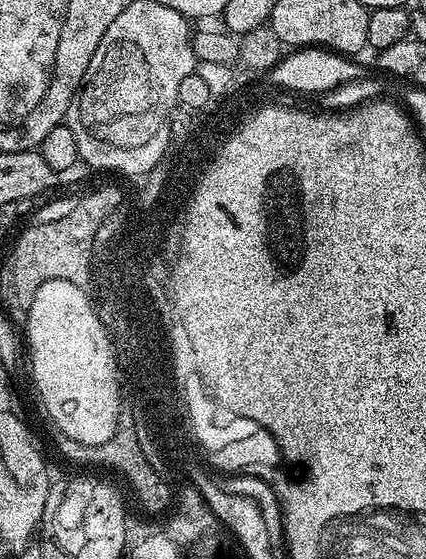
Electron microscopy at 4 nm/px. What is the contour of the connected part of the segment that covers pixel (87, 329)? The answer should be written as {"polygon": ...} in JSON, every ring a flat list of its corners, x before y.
{"polygon":[[48,280,48,284,40,284,36,300,32,300,32,308,26,314,24,338,28,343,28,370,34,373,37,397,47,408,50,422,82,445,100,445,110,440,117,428,117,414,121,406,118,399,118,368,110,362,114,344,98,319,91,295,86,293,83,287,68,284,68,280]]}

